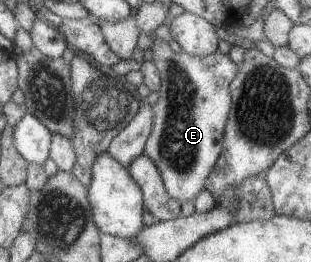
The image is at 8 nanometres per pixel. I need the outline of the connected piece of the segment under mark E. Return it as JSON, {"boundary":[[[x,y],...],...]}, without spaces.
{"boundary":[[[158,37],[152,40],[146,54],[156,66],[161,86],[158,91],[159,98],[151,106],[153,124],[143,152],[158,168],[166,193],[170,197],[179,202],[194,201],[198,192],[203,189],[209,169],[222,151],[223,127],[231,106],[229,83],[236,75],[237,65],[228,58],[228,54],[222,54],[218,50],[205,56],[191,56],[182,51],[174,52],[168,46],[168,42]]]}

